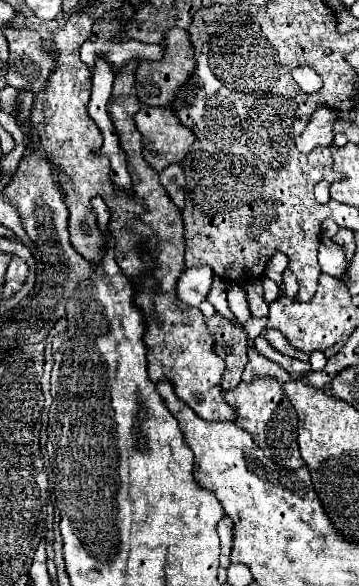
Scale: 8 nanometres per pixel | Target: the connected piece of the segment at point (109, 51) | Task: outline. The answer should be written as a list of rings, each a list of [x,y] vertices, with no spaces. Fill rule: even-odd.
[[[98,39],[97,41],[86,41],[82,45],[82,61],[94,69],[96,59],[104,58],[114,67],[120,68],[130,59],[158,59],[162,55],[160,45],[146,45],[138,41],[110,41]]]

